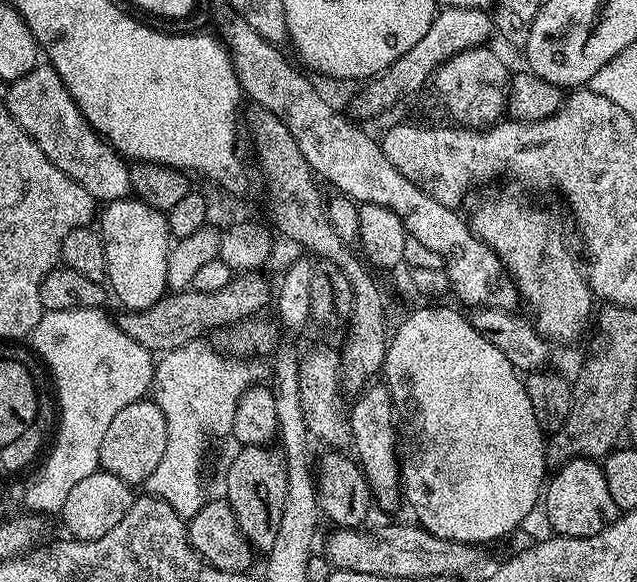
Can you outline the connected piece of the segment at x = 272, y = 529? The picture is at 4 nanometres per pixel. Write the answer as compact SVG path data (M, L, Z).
M247 446L238 451L225 474L223 498L235 512L239 528L249 545L258 551L268 552L279 531L284 500L287 497L288 476L285 460L276 449L273 451L273 448L264 446Z

